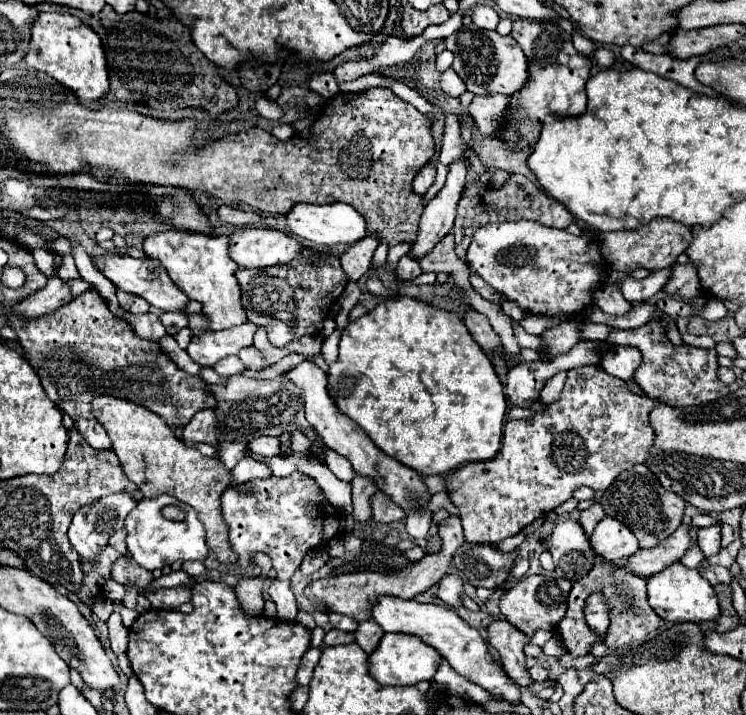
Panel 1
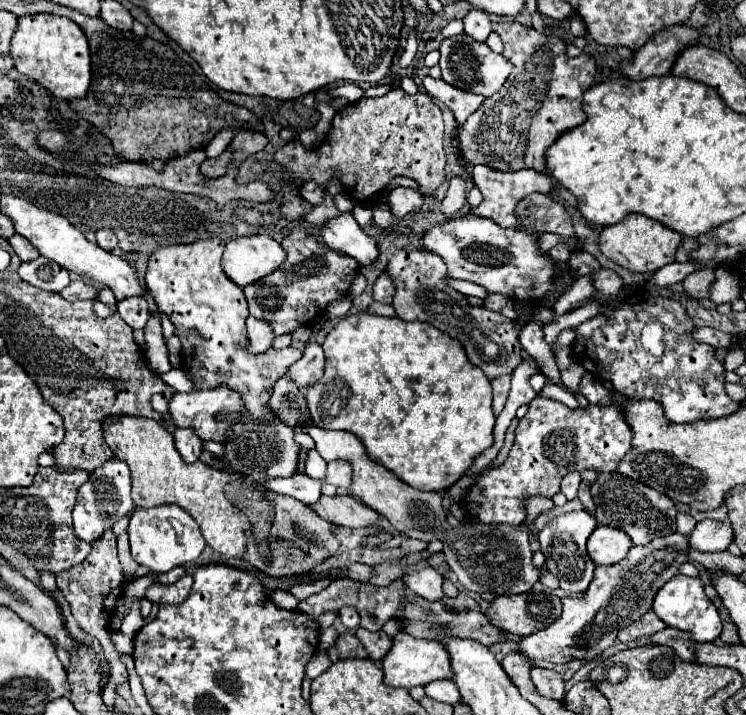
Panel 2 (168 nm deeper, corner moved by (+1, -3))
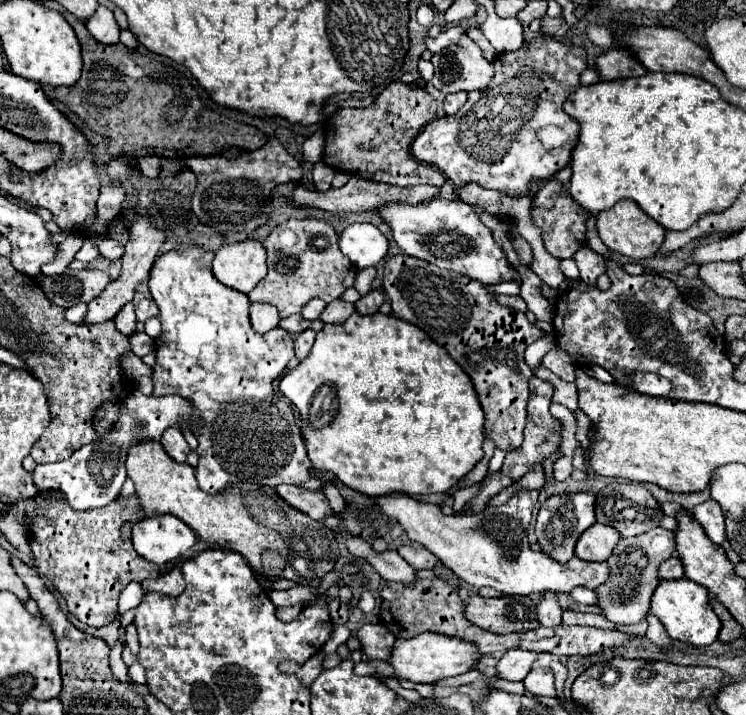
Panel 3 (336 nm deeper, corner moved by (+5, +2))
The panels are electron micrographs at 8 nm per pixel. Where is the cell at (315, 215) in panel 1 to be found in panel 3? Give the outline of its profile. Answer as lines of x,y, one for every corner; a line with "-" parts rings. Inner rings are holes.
354,223
340,237
342,253
358,267
378,265
388,255
388,239
370,223

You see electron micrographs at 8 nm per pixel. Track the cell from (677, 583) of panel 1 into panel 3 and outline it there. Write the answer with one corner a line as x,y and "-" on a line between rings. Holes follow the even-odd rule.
690,579
664,581
664,585
658,585
650,601
650,615
658,617
658,621
664,625
666,633
672,639
678,639
690,645
698,645
698,647
712,645
720,633
720,619
710,607
708,589
700,587

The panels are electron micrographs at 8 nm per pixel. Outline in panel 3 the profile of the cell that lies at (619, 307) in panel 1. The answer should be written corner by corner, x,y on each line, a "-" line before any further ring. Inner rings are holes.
580,247
574,253
574,261
580,269
580,279
584,283
596,283
596,279
606,271
606,259
596,255
590,247

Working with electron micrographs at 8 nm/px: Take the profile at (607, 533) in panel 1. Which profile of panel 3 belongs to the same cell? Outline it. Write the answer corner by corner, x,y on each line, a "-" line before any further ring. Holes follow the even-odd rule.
594,523
580,535
580,539
574,547
574,553
576,553
576,557
580,557
584,561
606,561
610,557
612,549
616,547
618,539
620,539
620,535
612,527

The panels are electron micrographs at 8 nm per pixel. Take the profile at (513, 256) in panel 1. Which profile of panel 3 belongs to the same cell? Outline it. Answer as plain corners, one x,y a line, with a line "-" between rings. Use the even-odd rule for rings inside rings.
432,199
420,205
392,203
376,209
384,223
392,229
396,245
410,257
424,259
442,269
468,275
482,281
484,285
494,285
502,281
512,281
514,271
506,261
500,245
492,239
490,229
480,221
476,211
462,199

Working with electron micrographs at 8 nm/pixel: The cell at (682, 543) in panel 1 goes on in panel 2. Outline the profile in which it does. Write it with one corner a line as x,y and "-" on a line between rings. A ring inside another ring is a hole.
674,532
670,536
656,538
646,546
632,546
628,556
618,564
596,566
594,580
590,582
588,590
580,598
562,598
564,610
560,620
526,636
520,652
528,660
544,658
554,664
568,662
572,658
592,660
600,656
614,644
616,634
624,626
630,626
636,618
640,618
640,614
644,614
644,610
650,610
656,592
678,574
680,564
688,562
688,548
688,536

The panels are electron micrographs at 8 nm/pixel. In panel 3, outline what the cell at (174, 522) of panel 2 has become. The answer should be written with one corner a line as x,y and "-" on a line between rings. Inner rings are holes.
172,515
146,517
132,527
134,549
150,563
164,565
196,543
188,525

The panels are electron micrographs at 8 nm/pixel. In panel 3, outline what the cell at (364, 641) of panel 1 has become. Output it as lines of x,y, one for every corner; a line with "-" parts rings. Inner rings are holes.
378,623
378,625
364,625
358,631
358,641
370,659
388,661
396,639
392,637
392,633
388,633
388,629
384,629
384,625

